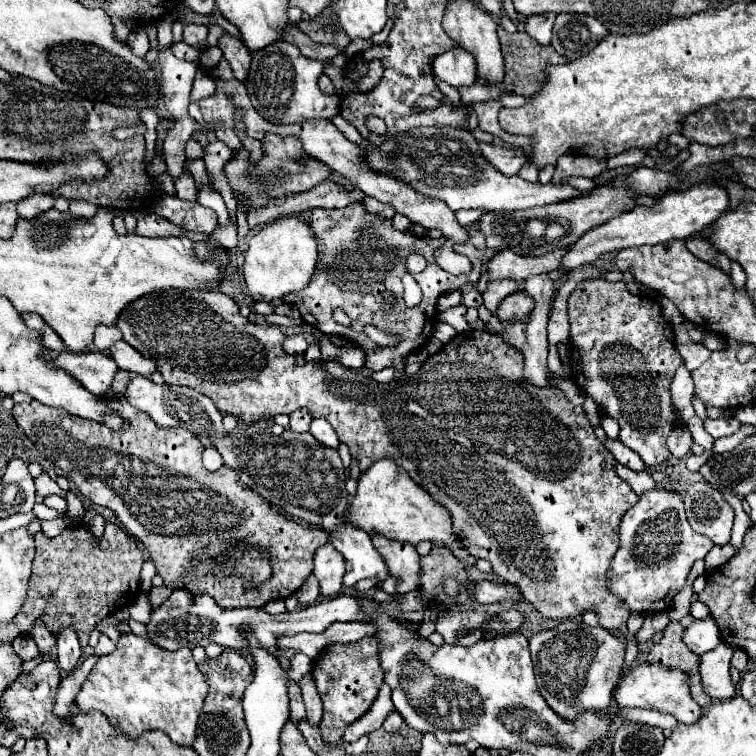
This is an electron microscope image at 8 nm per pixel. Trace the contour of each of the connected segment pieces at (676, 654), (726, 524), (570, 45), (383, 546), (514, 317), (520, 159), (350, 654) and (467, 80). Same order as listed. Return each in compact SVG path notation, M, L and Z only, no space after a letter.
M669 623L663 631L663 639L653 645L647 659L649 663L655 663L655 665L659 663L663 667L679 667L681 671L685 671L689 675L689 687L691 687L693 699L701 707L709 707L711 697L707 697L701 687L699 657L687 645L683 645L681 633L683 633L683 627L679 623Z
M701 481L691 485L685 495L687 521L693 531L709 537L715 545L725 545L731 539L733 507L709 483Z
M561 13L553 27L551 45L559 55L575 61L581 55L587 55L605 35L607 29L597 19L589 15Z
M371 535L373 547L379 551L389 569L389 579L381 583L381 589L395 593L409 593L419 587L419 555L413 545L397 543L383 535Z
M521 291L505 297L501 307L497 309L497 315L503 321L521 321L533 311L533 307L535 307L535 301L531 299L531 295Z
M479 143L479 147L483 157L489 163L493 163L503 175L517 175L527 159L527 153L523 149L511 149L503 145L491 145L491 143Z
M363 637L355 643L329 645L313 661L311 675L315 679L319 695L323 695L323 719L319 725L323 741L329 745L337 745L343 739L345 727L367 713L383 685L383 669L377 657L377 639Z
M461 47L437 55L433 61L433 71L441 81L453 87L473 85L477 81L475 59L471 57L471 53L463 51Z

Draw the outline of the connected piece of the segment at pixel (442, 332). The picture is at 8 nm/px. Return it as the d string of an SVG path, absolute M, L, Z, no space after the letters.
M445 321L435 322L435 331L433 331L433 335L443 344L447 344L457 334L457 331L451 325L445 323Z

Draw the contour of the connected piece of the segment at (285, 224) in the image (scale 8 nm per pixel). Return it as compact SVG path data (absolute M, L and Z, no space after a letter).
M297 215L281 217L263 227L251 237L245 253L243 277L254 302L281 299L291 291L299 291L309 285L317 265L317 239L309 223Z

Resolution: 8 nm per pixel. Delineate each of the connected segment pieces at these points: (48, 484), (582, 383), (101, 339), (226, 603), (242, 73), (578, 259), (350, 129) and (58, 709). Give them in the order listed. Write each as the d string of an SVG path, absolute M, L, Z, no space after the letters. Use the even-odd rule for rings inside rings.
M45 471L35 479L35 489L37 489L37 495L41 495L41 497L47 497L47 495L57 493L57 495L65 498L65 492L57 487L57 483Z
M603 277L589 279L577 285L569 295L569 341L573 349L573 377L575 383L595 399L597 407L619 421L619 439L639 453L647 467L657 467L665 463L671 453L667 449L669 433L679 425L677 413L671 403L669 385L675 377L677 367L683 363L679 351L673 343L673 327L661 315L661 305L657 299L647 299L627 291L625 283L611 283Z
M97 327L95 331L95 347L99 351L109 351L109 347L113 343L117 343L121 339L119 329L117 327Z
M125 397L113 399L113 407L121 413L123 419L129 421L129 425L121 431L113 431L97 421L69 415L67 411L57 407L45 407L39 401L15 405L13 417L17 425L25 431L25 435L37 445L39 453L45 457L47 463L59 467L65 475L69 475L69 479L79 487L83 497L87 497L95 505L109 507L127 527L127 531L147 547L149 557L167 587L171 585L189 593L211 595L211 599L215 599L219 607L237 609L263 607L271 599L283 599L293 595L303 585L307 575L313 571L313 553L317 551L317 547L327 543L325 531L305 523L297 523L287 515L279 513L263 497L253 493L233 469L223 467L217 471L207 471L201 463L203 447L199 447L199 439L191 431L157 427L147 413L131 407ZM233 543L265 549L271 561L273 575L259 585L245 585L241 577L227 573L223 567L223 559L229 557L225 549ZM201 549L207 549L207 559L211 559L211 567L205 575L195 575L191 581L185 581L185 577L191 575L193 567L201 559Z
M223 33L219 37L217 45L223 51L223 59L227 59L227 63L231 63L233 75L239 81L245 81L247 71L249 71L249 63L251 63L251 53L243 45L243 41L237 39L237 37L233 37L233 35L229 35L229 33Z
M699 183L699 185L691 185L687 191L669 191L653 207L637 205L633 211L627 211L627 213L623 213L623 215L619 215L619 217L599 225L599 227L589 229L563 257L559 271L551 271L549 277L553 281L557 281L563 271L573 271L579 265L593 263L599 255L609 253L609 251L619 251L625 247L657 245L657 243L665 243L671 239L687 239L687 237L703 231L711 223L715 223L717 215L727 211L727 207L729 207L729 195L719 185Z
M337 115L337 117L333 119L333 123L335 123L335 127L337 127L337 129L339 129L351 143L355 143L355 145L363 145L363 143L365 143L365 139L355 131L355 127L353 127L351 123L343 121L341 115Z
M97 655L85 657L85 659L77 665L77 669L71 671L71 675L67 675L67 677L61 679L61 685L59 685L57 695L55 695L55 709L53 709L53 713L55 713L57 717L61 717L61 719L67 717L67 711L69 711L69 707L73 705L75 695L79 693L79 687L83 685L83 681L87 679L87 675L91 673L91 669L93 669L93 665L97 663L97 659L99 659Z

